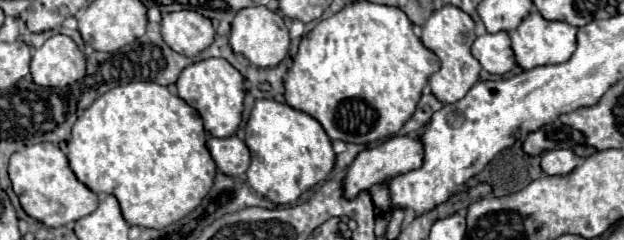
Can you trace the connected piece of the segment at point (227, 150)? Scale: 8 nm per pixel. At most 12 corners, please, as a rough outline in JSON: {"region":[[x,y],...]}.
{"region":[[212,137],[208,149],[226,175],[244,175],[250,151],[242,139]]}

